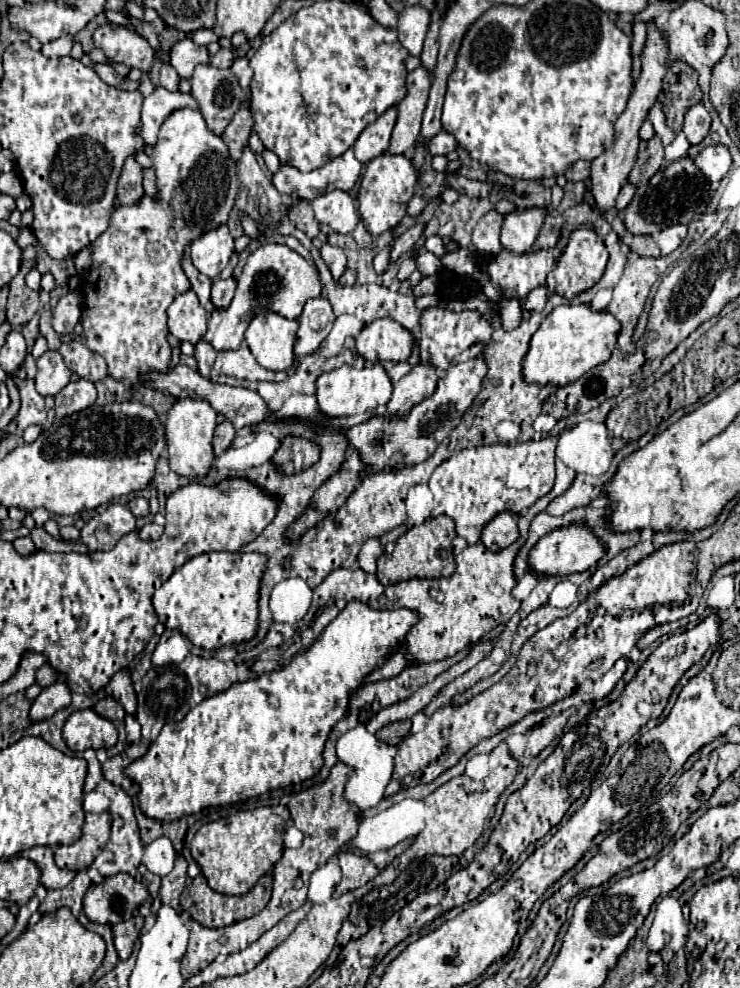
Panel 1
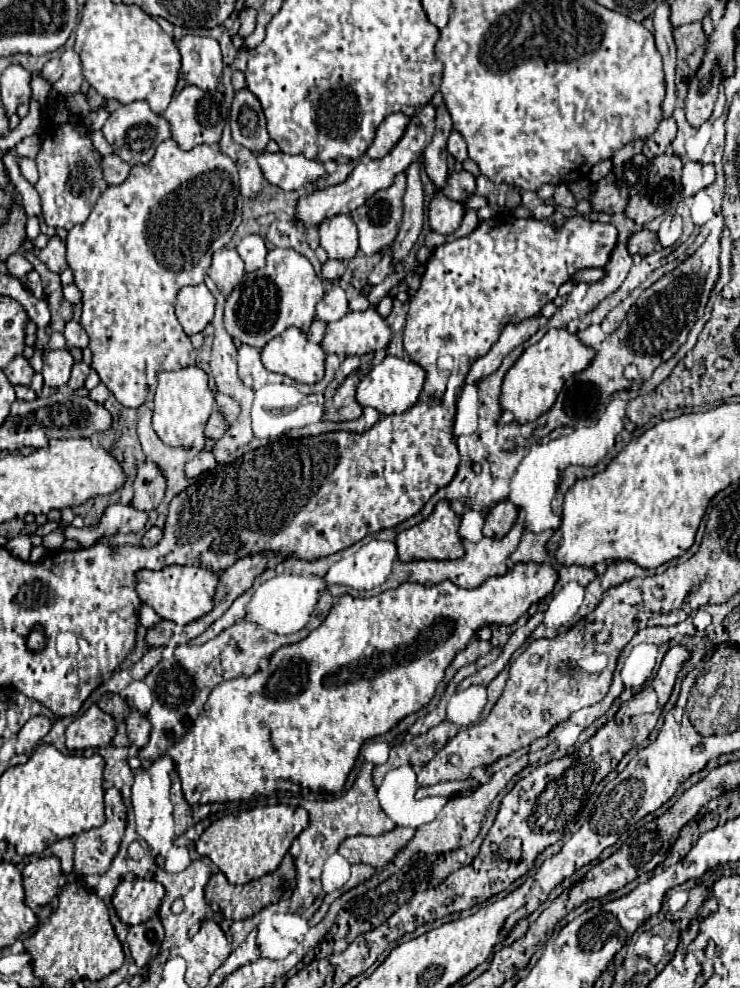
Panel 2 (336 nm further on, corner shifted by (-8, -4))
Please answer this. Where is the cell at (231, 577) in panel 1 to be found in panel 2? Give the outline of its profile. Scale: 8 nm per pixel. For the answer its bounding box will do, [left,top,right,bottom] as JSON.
[136,565,218,625]

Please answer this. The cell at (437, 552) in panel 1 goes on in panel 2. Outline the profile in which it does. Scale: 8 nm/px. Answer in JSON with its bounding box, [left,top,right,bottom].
[396,499,464,561]

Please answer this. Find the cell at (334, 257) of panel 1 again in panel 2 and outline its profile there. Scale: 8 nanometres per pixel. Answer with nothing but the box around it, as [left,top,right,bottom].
[322,259,346,281]

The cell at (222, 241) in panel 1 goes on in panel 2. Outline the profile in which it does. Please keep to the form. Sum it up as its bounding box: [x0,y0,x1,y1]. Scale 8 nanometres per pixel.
[210,247,244,297]

